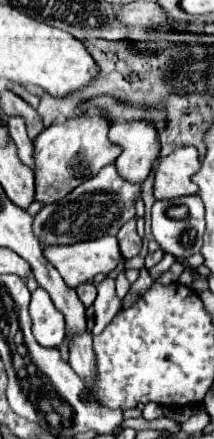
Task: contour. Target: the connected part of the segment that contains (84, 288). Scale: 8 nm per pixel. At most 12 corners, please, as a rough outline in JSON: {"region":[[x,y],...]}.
{"region":[[91,282],[77,286],[75,292],[85,308],[95,302],[97,290]]}

